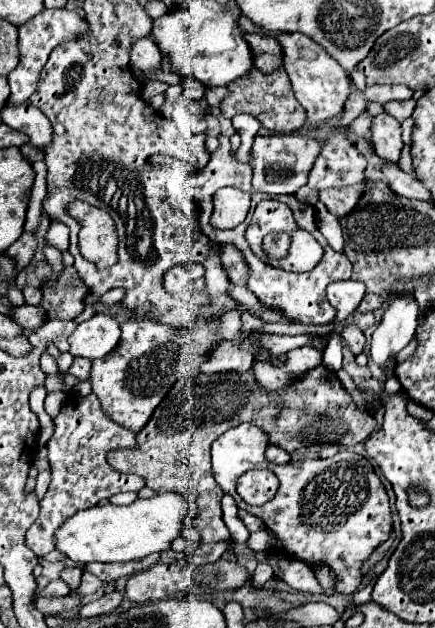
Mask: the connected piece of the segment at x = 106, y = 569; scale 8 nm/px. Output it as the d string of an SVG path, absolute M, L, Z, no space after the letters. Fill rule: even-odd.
M152 553L140 561L128 561L128 563L88 563L84 569L92 575L96 575L100 581L116 581L120 577L128 577L136 571L144 571L148 567L152 567L158 561L158 553Z

